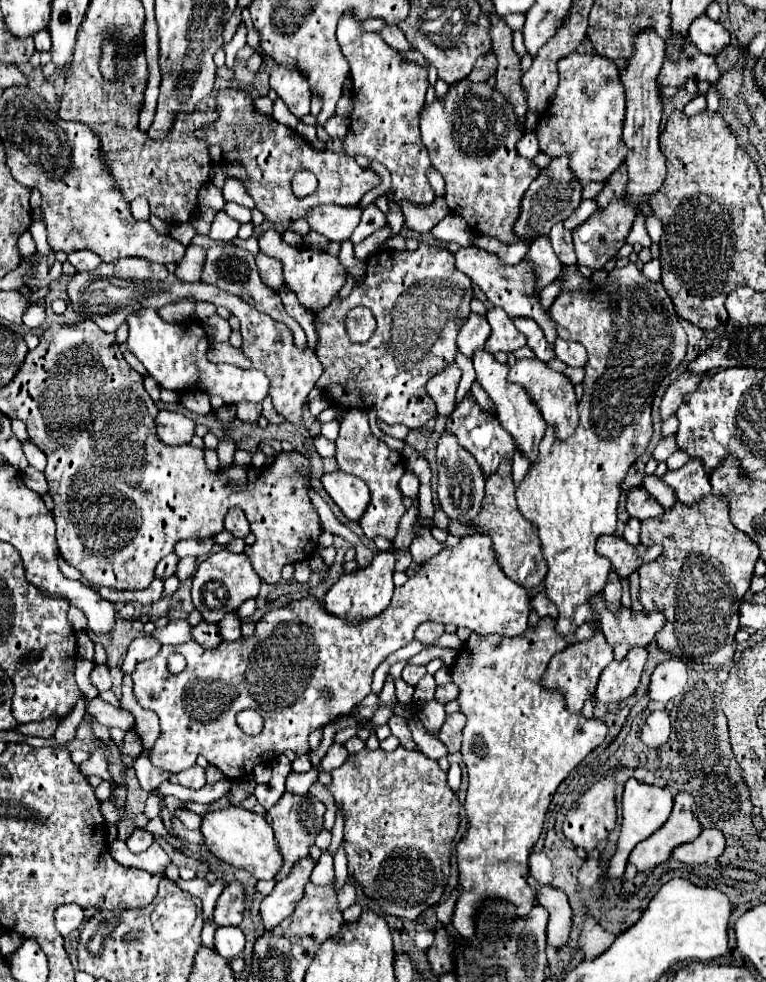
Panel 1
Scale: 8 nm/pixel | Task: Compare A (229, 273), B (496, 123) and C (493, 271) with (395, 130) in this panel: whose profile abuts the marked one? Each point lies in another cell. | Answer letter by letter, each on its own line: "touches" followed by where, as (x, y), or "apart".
A: apart
B: touches (421, 138)
C: apart

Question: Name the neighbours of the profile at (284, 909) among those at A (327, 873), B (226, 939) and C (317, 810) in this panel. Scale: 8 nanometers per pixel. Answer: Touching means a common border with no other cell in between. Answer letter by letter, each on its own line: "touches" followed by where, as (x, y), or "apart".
A: touches (311, 873)
B: apart
C: touches (291, 869)

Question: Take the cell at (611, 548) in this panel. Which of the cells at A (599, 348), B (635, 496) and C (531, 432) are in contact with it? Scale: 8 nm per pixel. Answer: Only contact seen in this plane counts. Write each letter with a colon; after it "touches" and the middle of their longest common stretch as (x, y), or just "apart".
A: touches (600, 554)
B: apart
C: apart

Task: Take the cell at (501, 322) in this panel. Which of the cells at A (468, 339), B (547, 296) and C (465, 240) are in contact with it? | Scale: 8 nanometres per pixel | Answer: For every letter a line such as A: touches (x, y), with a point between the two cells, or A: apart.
A: touches (490, 331)
B: apart
C: apart

